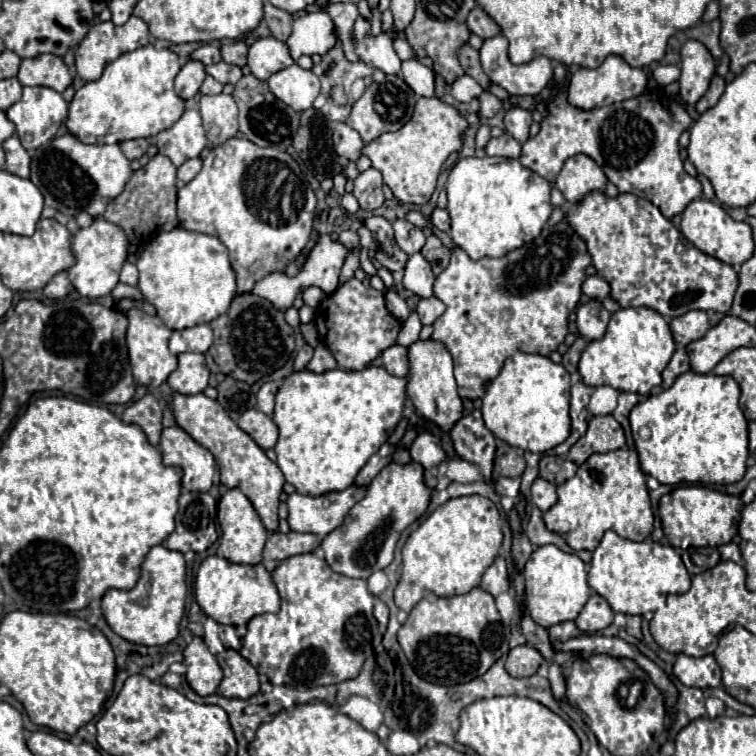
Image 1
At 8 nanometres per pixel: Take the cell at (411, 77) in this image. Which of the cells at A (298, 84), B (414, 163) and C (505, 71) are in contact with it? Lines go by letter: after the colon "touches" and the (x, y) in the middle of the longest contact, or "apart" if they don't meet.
A: apart
B: touches (426, 97)
C: apart

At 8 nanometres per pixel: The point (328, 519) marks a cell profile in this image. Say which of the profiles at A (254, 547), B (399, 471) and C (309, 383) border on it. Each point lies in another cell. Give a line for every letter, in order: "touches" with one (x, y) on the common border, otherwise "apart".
A: apart
B: touches (346, 515)
C: touches (323, 494)

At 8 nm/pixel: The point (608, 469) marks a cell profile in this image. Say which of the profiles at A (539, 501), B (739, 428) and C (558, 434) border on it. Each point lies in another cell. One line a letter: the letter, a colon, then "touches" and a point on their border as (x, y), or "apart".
A: touches (556, 500)
B: touches (639, 462)
C: apart

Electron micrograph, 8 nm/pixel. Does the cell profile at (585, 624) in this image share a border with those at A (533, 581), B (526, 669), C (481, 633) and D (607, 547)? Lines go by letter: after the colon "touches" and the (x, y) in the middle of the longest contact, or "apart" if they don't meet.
A: touches (582, 607)
B: apart
C: apart
D: touches (605, 599)

